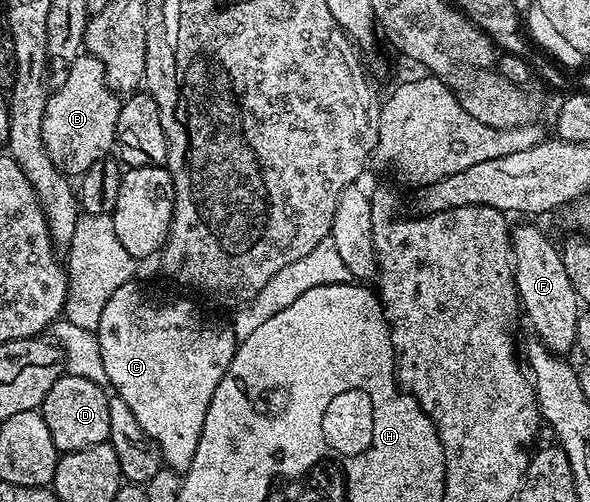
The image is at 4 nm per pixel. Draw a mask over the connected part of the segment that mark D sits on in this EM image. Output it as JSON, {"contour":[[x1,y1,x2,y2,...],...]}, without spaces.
{"contour":[[64,374,59,380,52,382,52,390,48,390,40,411,48,426,48,434,52,434,52,442,59,453,84,450,88,446,109,441,109,401,107,389,97,385,96,382,89,381,88,378]]}

